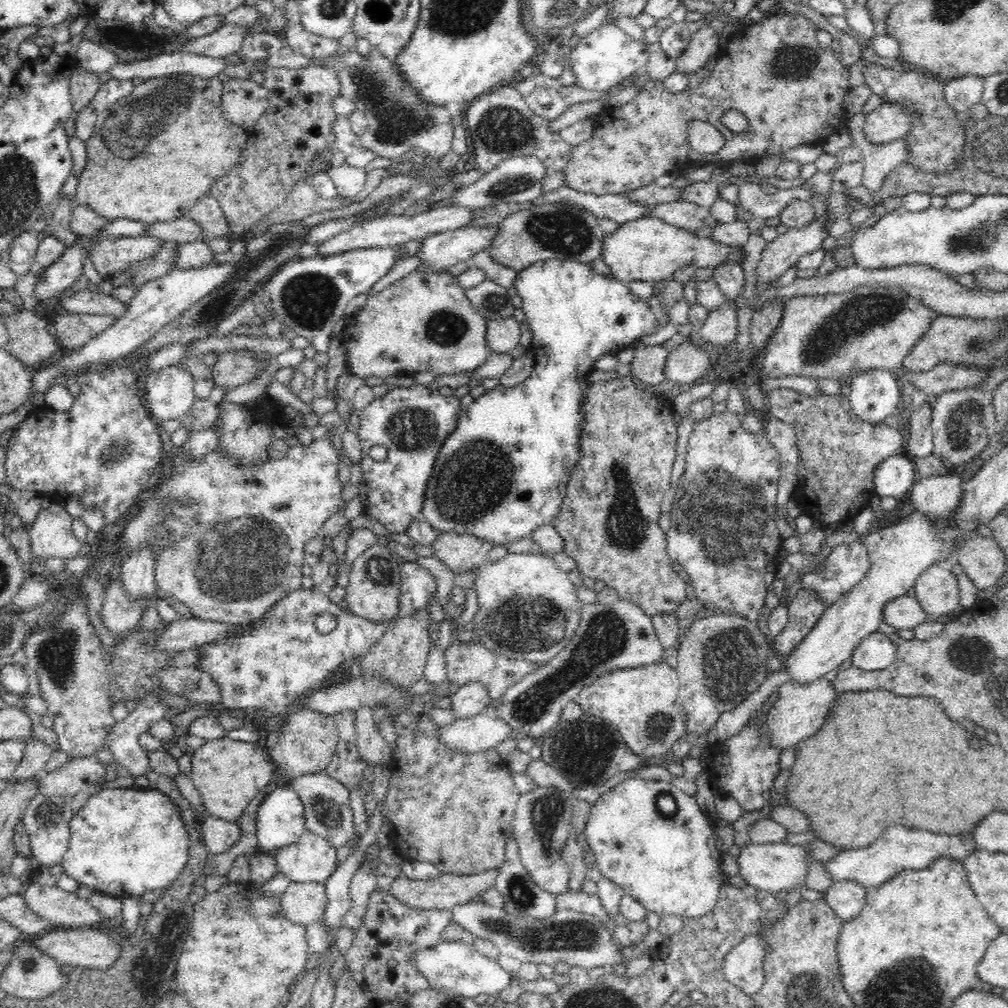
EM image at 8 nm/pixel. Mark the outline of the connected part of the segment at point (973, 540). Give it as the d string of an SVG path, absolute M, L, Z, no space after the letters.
M972 536L958 546L956 556L977 590L991 590L1007 570L1005 554L989 536Z

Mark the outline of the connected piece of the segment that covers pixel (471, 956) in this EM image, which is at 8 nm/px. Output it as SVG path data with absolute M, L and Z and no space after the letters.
M440 941L431 947L416 951L411 956L411 962L420 970L420 975L428 981L429 988L438 993L458 995L464 998L474 998L481 994L488 994L492 999L499 992L510 986L511 974L502 969L497 959L482 956L472 945L466 945L460 941Z

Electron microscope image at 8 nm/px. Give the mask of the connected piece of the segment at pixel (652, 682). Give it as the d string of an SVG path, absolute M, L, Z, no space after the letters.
M666 662L647 664L638 668L619 668L600 675L592 684L581 688L573 698L583 712L611 722L622 735L623 743L636 755L646 761L653 756L669 752L674 743L687 736L687 715L678 702L679 676Z

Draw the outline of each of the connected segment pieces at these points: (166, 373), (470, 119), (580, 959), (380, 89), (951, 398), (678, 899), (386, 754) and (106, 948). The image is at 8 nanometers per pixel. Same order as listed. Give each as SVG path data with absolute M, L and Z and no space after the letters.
M176 366L150 373L144 386L144 401L152 421L180 419L192 409L196 398L192 374Z
M510 82L481 94L467 104L465 126L469 128L475 160L482 172L491 172L512 156L535 156L551 172L564 172L568 167L573 145L566 142L560 133L552 132L548 127L549 121L536 115L524 98Z
M483 901L458 904L451 912L454 923L460 924L478 938L492 941L501 953L518 958L522 963L548 964L553 967L558 962L565 962L571 968L616 967L621 962L628 963L622 955L623 947L612 937L606 923L590 914L557 910L548 919L534 920L514 917L506 913L504 908L490 906Z
M285 45L276 54L263 61L266 68L276 66L299 69L310 63L332 65L341 82L341 94L352 100L356 110L363 112L367 119L367 130L359 136L359 139L364 147L376 152L378 157L398 160L400 157L404 158L404 154L414 146L424 150L430 158L440 158L448 154L454 136L451 115L453 110L446 105L436 106L424 102L409 82L399 74L395 60L388 60L375 48L371 48L370 52L368 60L358 53L356 47L344 54L334 54L325 60L313 60L303 54L296 54Z
M974 387L944 392L932 400L931 430L933 433L933 455L942 459L955 472L967 462L972 462L988 446L998 433L995 418L993 392Z
M629 778L603 793L590 809L584 842L592 849L598 871L612 883L622 887L648 911L660 917L680 916L683 920L700 918L712 913L719 900L719 890L724 885L718 851L718 838L714 834L717 820L701 813L696 799L678 789L670 781Z
M360 707L356 714L356 745L360 748L360 757L368 765L386 765L393 760L387 740L374 725L370 707Z
M70 928L67 931L50 930L35 938L33 944L60 965L102 970L108 968L120 956L120 945L115 938L97 928Z

